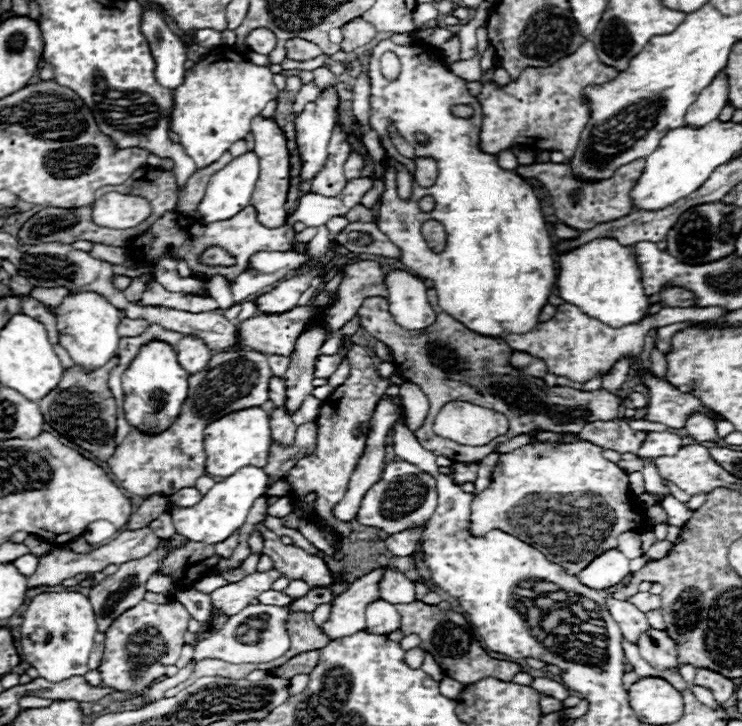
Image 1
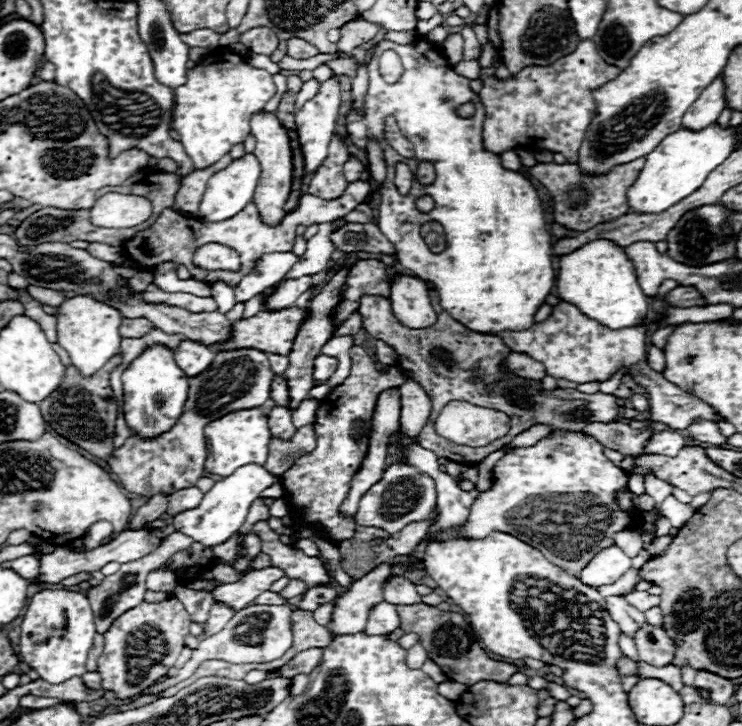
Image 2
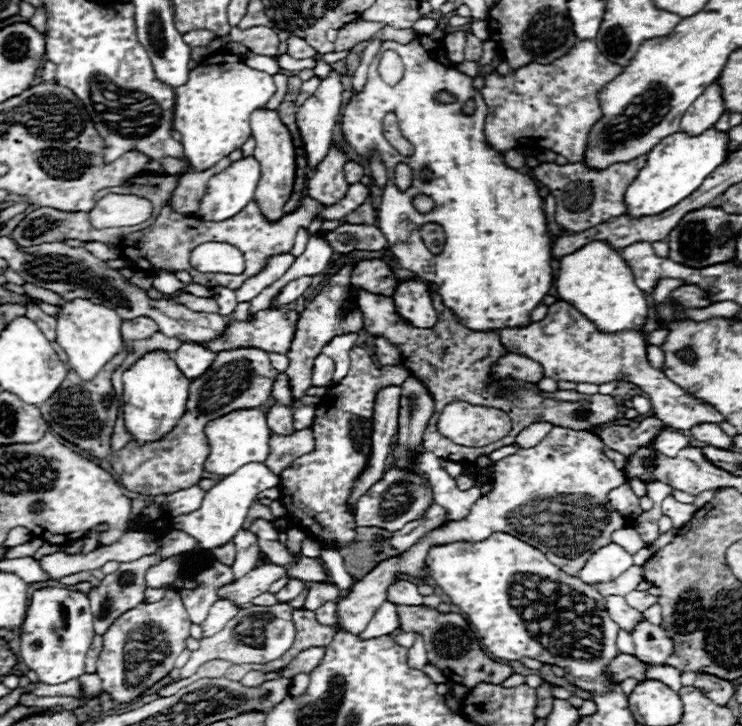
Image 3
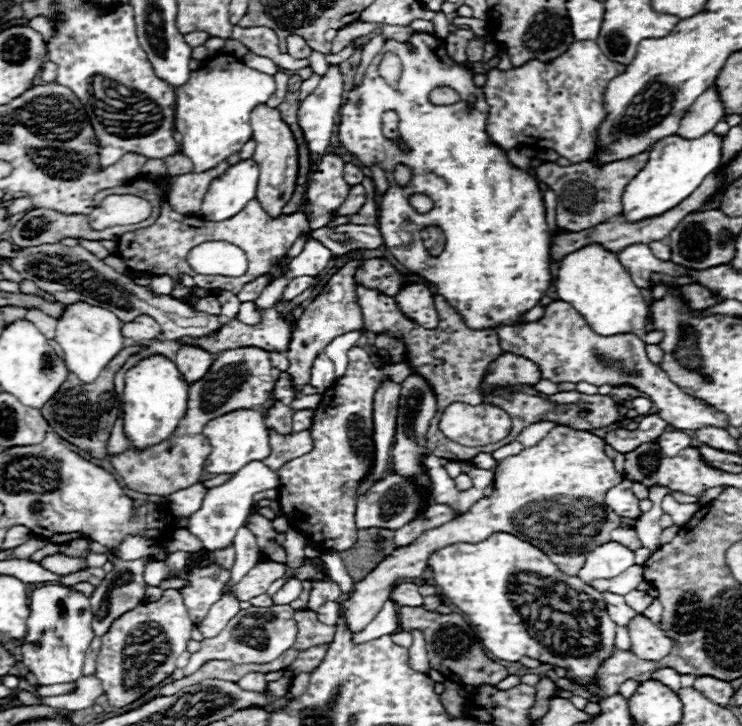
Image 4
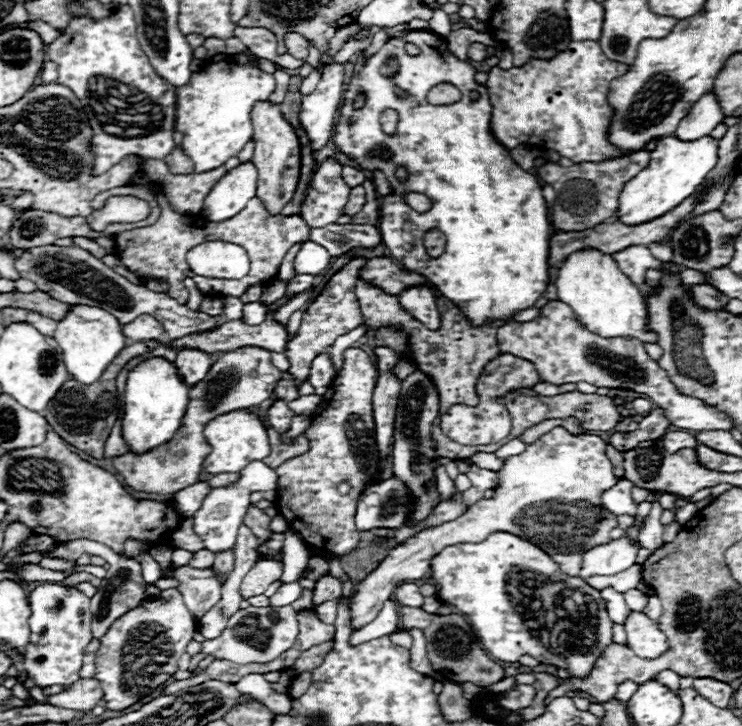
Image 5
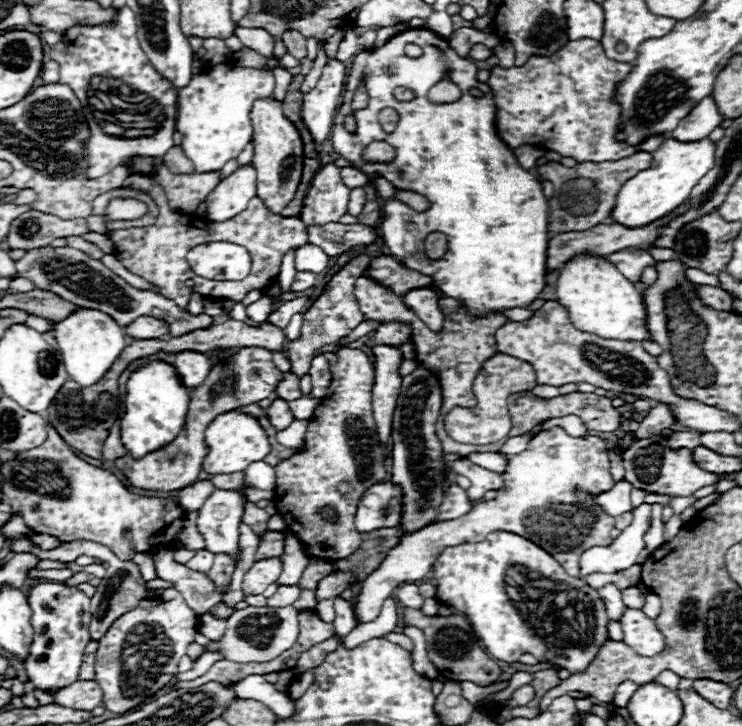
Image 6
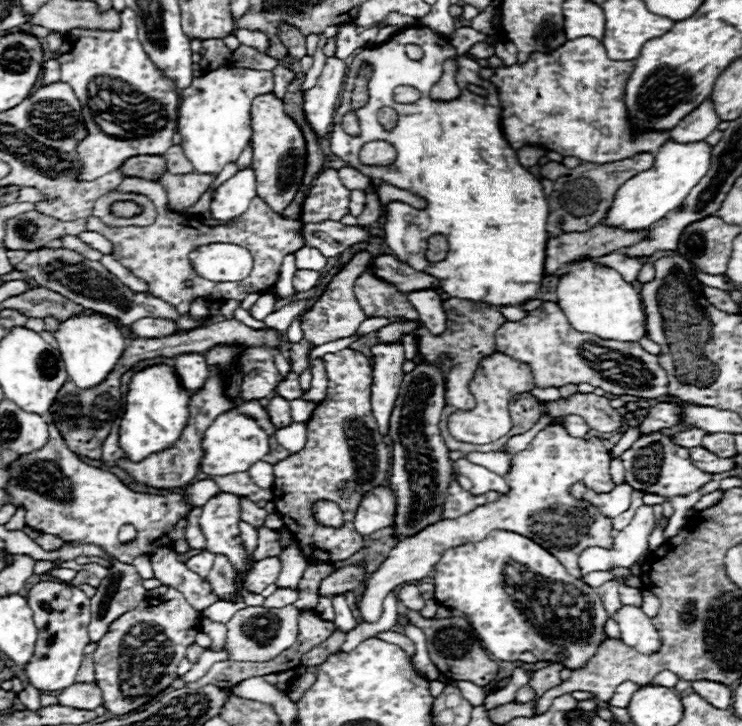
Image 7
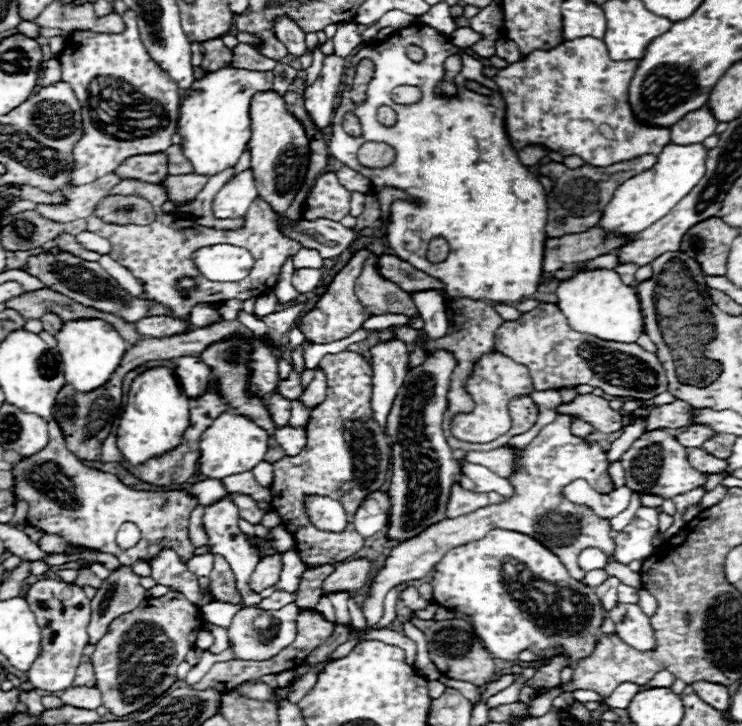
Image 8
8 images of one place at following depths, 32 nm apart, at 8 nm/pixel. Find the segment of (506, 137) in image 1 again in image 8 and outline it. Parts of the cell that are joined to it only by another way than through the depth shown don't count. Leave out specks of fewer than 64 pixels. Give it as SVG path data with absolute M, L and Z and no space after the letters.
M578 38L565 40L552 50L532 50L524 60L498 70L494 82L500 86L500 92L506 100L506 130L512 146L522 150L526 146L542 144L554 152L560 152L562 156L576 154L586 164L604 168L610 164L634 160L644 154L658 156L670 142L670 128L642 124L636 120L628 100L628 88L636 66L638 62L612 60L603 40Z

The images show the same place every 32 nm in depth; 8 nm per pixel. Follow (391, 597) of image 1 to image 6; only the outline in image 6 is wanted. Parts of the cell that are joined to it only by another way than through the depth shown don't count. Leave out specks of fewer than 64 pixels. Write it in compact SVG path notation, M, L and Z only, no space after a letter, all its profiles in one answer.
M402 584L402 586L394 592L394 596L396 596L396 600L398 600L402 606L406 606L406 608L420 610L422 604L424 604L424 598L420 596L416 584Z

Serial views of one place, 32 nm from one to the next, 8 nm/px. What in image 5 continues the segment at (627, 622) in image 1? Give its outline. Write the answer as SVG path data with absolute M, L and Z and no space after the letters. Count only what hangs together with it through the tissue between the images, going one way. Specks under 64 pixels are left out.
M608 586L608 588L600 590L600 594L602 594L604 602L606 602L606 610L608 610L610 620L612 620L612 622L622 624L622 622L624 622L624 618L628 616L628 612L630 612L630 608L624 604L622 594L620 594L620 592L616 592L612 586Z

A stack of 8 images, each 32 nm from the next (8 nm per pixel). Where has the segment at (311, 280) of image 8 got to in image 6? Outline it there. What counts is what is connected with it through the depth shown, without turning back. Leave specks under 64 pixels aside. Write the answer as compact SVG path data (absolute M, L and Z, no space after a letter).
M296 272L296 278L292 282L292 290L294 292L308 290L316 284L316 278L318 278L318 274L314 274L314 272Z

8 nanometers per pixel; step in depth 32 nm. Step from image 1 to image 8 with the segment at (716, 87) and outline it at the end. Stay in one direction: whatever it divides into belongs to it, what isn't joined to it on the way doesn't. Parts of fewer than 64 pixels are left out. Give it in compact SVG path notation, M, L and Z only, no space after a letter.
M708 104L700 110L694 110L692 114L686 114L680 122L676 122L670 128L670 140L674 144L700 144L704 138L712 136L716 130L716 118L712 118L712 112L708 110Z

